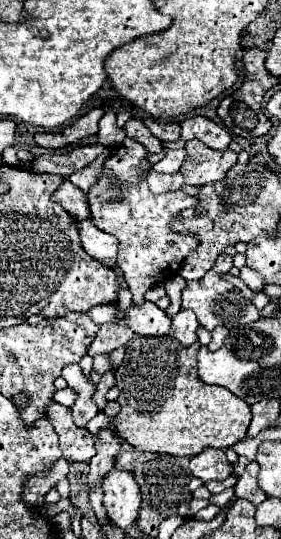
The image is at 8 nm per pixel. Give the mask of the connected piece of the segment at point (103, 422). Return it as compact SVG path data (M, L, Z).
M99 411L91 421L89 421L89 425L87 425L87 429L93 433L93 435L97 435L97 431L101 429L101 427L107 427L109 425L109 417L105 417L105 413L103 411Z

